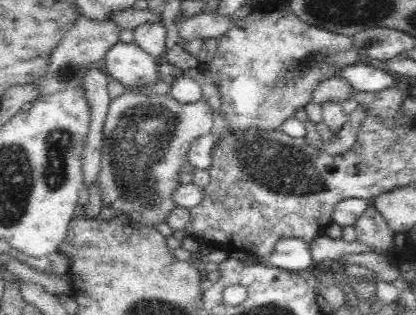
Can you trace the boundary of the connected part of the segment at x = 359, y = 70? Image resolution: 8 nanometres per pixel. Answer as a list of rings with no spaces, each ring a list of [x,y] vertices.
[[[370,63],[339,67],[333,76],[345,78],[351,84],[351,88],[362,92],[381,91],[385,87],[396,87],[397,85],[397,79],[393,77],[393,74],[375,68]]]

